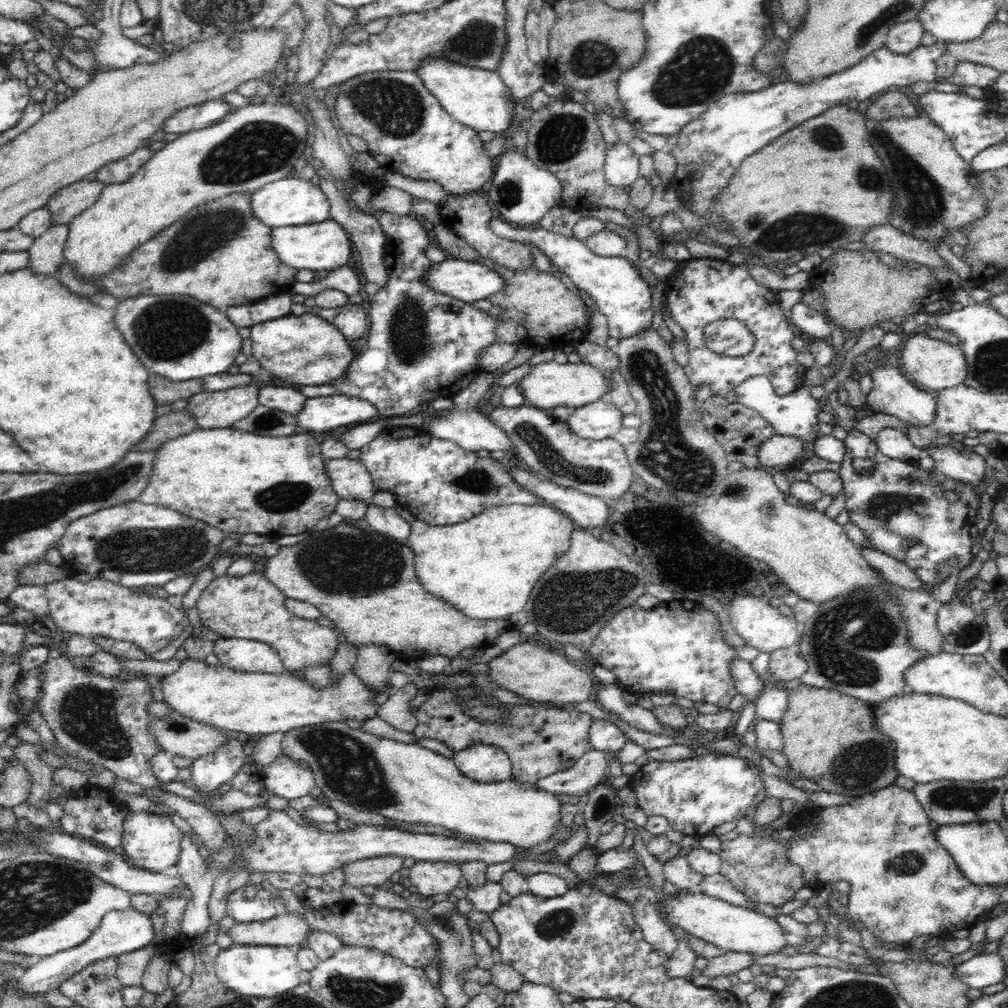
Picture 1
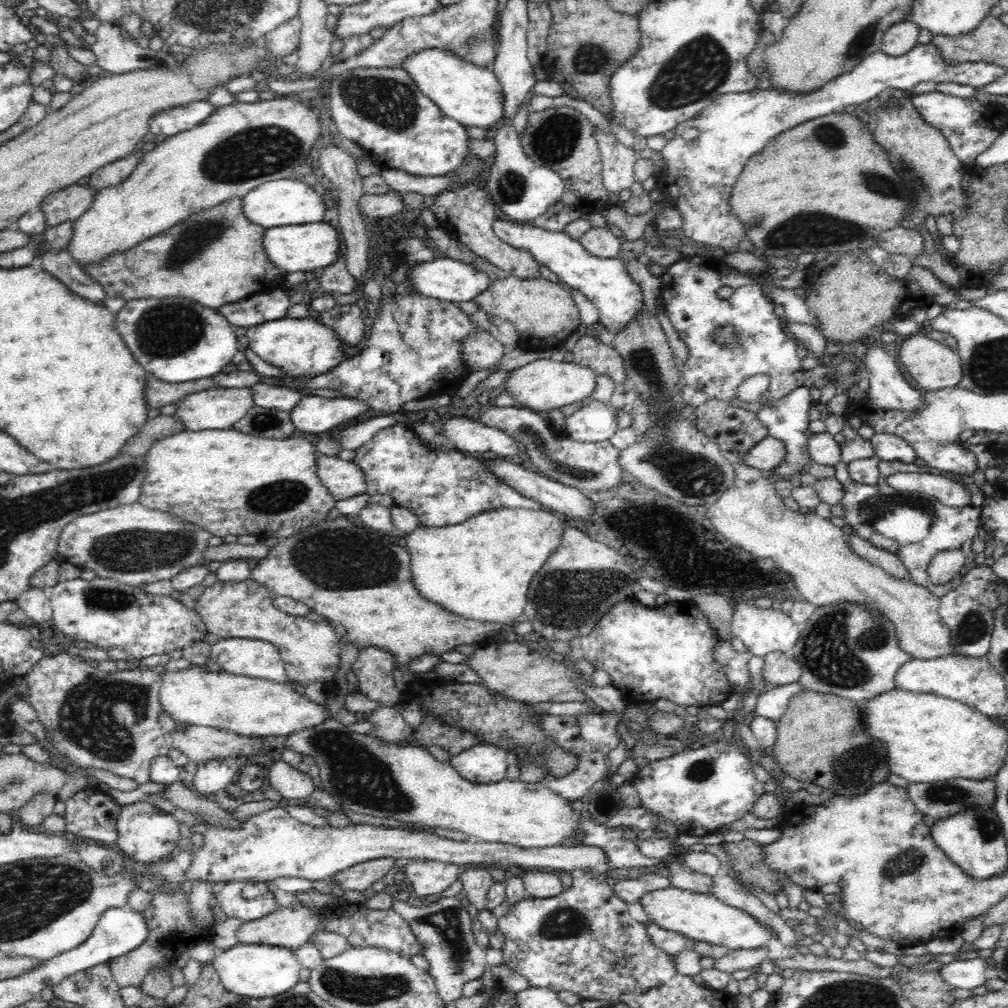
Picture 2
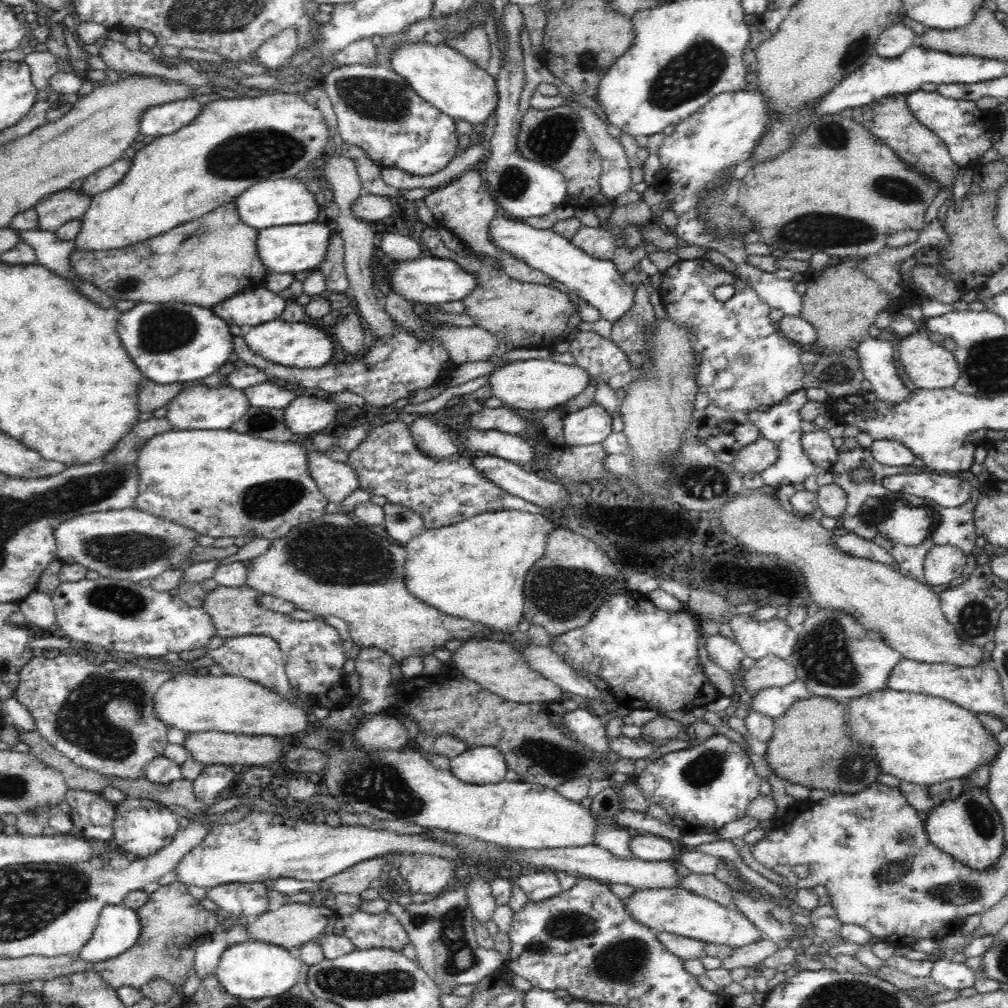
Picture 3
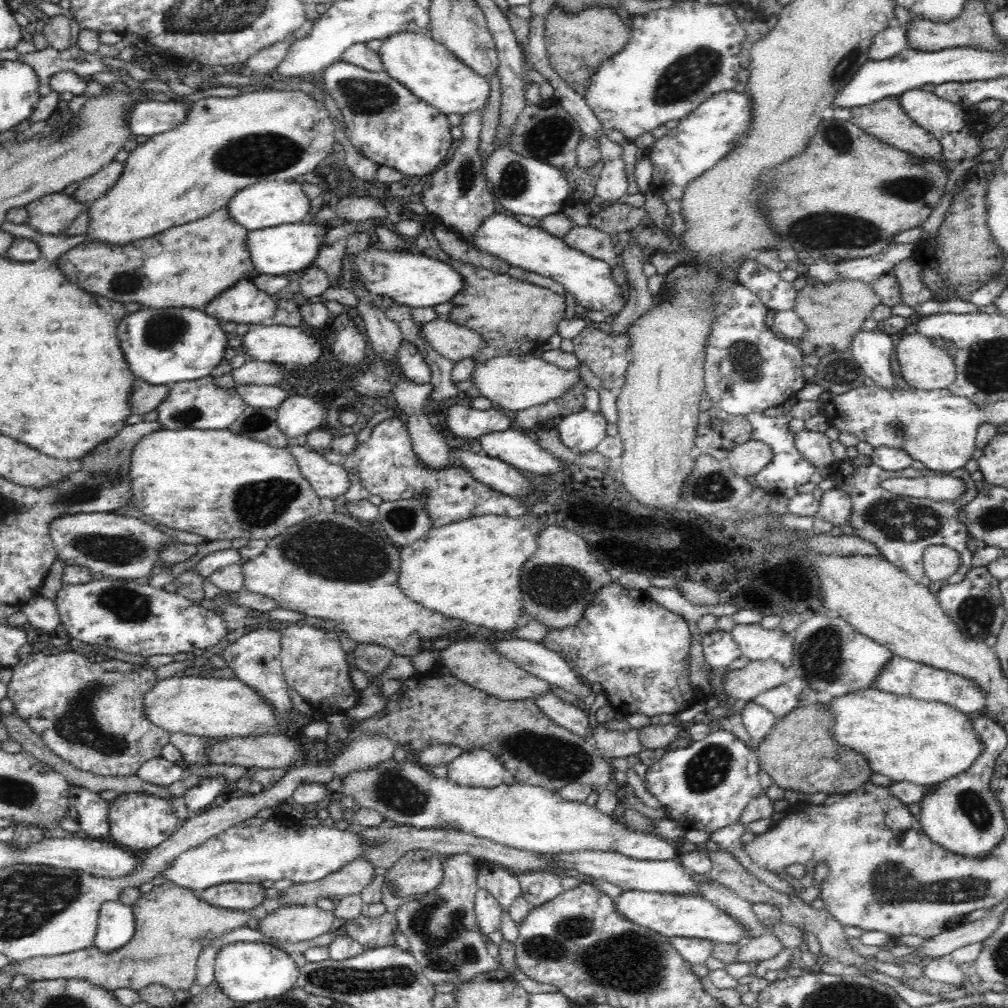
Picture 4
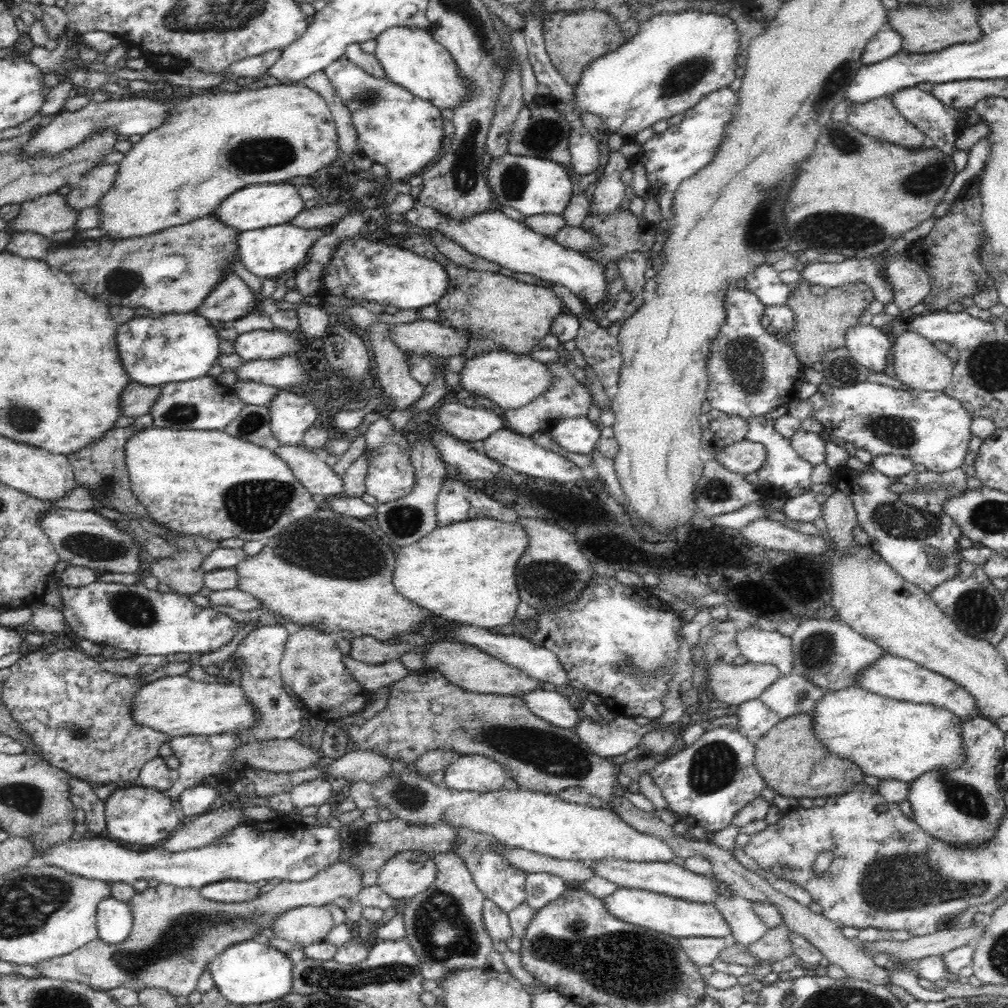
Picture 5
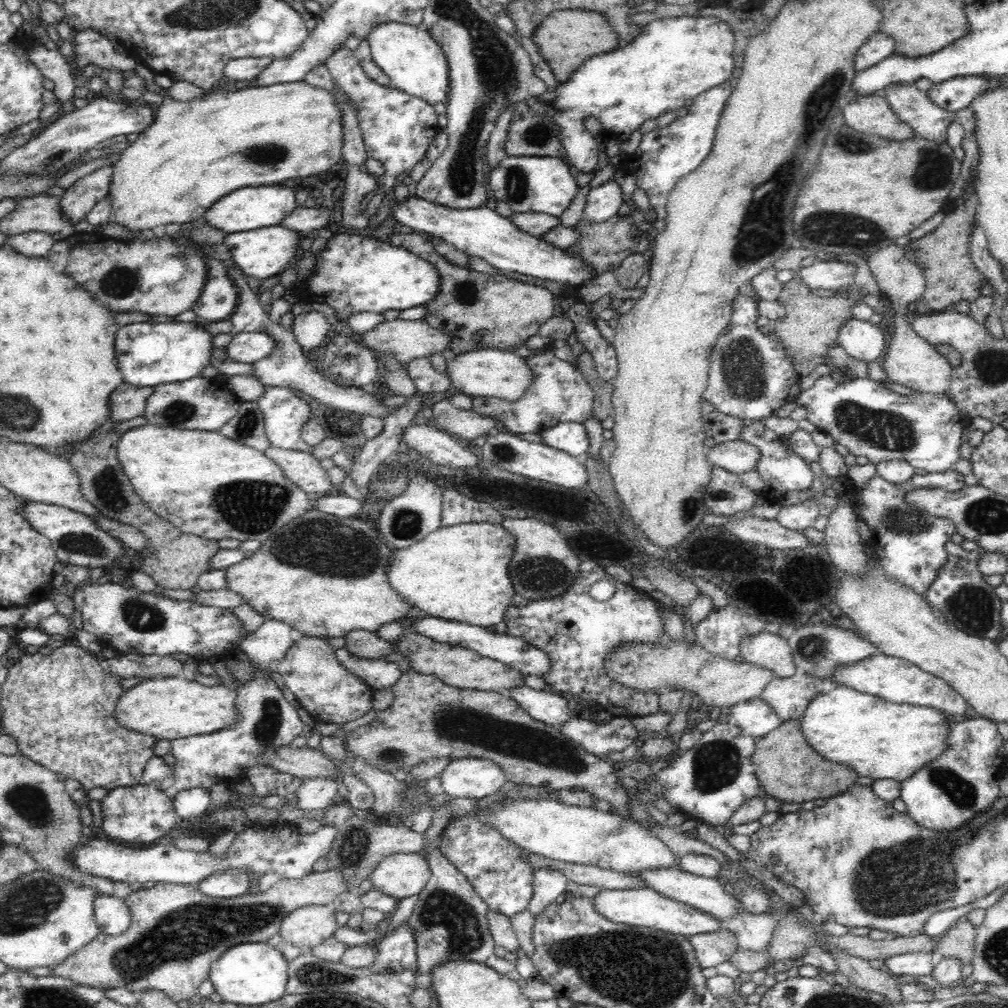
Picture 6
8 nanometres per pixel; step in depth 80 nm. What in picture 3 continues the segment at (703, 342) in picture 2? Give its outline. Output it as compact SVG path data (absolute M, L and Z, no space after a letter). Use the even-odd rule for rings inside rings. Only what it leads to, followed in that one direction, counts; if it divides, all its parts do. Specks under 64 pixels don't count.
M706 257L679 260L663 272L658 291L670 319L678 325L684 325L692 333L692 353L696 355L696 388L698 392L707 394L716 406L749 413L757 406L774 406L804 386L806 373L800 362L800 353L804 347L781 335L768 317L771 308L738 275L725 272ZM722 284L730 284L735 290L733 296L725 302L713 295L714 288Z

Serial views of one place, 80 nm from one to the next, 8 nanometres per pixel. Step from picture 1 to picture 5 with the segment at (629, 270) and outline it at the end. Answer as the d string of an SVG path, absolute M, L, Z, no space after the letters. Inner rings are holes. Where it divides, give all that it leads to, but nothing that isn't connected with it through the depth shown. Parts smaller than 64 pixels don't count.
M416 199L414 207L404 213L403 218L414 226L441 232L474 256L496 262L501 268L532 274L550 283L565 286L580 298L585 306L597 306L593 308L599 309L601 313L618 306L616 300L609 300L606 295L608 287L602 262L596 262L580 251L564 249L550 236L536 234L536 231L528 228L522 221L508 218L502 211L492 210L468 217L464 221L456 221L430 206L420 204L419 199Z

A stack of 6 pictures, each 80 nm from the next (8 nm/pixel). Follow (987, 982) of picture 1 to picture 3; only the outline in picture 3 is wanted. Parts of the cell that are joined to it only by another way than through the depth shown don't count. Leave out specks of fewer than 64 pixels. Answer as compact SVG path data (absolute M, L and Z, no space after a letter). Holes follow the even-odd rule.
M949 957L934 961L930 975L936 983L944 985L950 991L972 988L977 980L972 968L968 968L964 963L952 962Z

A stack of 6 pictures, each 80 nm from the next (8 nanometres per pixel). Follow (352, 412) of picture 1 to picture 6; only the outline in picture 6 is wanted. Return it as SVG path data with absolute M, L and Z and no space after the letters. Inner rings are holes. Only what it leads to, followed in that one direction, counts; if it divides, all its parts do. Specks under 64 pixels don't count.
M263 387L264 392L257 403L264 415L265 435L270 447L311 453L312 447L301 438L302 427L311 415L308 403L292 389Z

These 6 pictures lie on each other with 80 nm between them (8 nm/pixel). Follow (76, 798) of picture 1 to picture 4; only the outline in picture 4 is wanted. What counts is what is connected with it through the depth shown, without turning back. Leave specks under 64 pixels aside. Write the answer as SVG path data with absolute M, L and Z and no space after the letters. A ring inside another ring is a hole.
M72 785L69 788L68 800L79 814L78 818L75 819L79 828L79 835L92 837L93 839L102 839L108 836L111 829L109 819L110 802L102 799L100 793L92 792L92 790L78 785Z

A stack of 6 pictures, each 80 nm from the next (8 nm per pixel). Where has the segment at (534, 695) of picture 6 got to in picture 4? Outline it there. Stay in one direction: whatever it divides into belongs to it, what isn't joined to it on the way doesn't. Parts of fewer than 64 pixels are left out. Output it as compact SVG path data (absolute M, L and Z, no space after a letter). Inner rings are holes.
M553 693L534 697L533 699L543 713L554 720L554 723L580 737L588 736L588 739L591 738L588 734L588 730L590 730L588 729L588 726L590 726L590 715L580 704L562 701Z

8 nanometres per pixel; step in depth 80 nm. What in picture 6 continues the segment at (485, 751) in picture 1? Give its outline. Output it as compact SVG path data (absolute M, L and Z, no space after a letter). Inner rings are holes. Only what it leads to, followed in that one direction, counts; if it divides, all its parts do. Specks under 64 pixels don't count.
M470 757L451 760L440 777L444 793L454 798L484 798L498 792L507 781L504 771L495 762Z

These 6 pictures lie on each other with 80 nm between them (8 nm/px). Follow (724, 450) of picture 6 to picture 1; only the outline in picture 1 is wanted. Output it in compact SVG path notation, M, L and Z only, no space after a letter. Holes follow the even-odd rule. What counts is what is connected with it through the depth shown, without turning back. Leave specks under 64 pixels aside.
M774 433L760 448L758 461L760 468L772 470L792 468L811 455L811 445L802 439L780 436Z

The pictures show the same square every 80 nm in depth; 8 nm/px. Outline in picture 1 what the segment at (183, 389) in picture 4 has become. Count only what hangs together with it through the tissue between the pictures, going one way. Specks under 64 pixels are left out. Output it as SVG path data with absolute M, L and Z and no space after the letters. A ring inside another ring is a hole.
M250 383L218 392L202 390L189 397L185 411L195 415L200 429L230 428L259 405L259 388Z

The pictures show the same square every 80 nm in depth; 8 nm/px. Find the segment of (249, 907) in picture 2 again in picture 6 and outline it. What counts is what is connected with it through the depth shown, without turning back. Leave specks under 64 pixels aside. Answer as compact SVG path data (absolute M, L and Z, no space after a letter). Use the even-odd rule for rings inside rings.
M230 870L230 872L208 877L207 880L200 882L197 887L203 895L230 898L249 893L250 879L245 873Z

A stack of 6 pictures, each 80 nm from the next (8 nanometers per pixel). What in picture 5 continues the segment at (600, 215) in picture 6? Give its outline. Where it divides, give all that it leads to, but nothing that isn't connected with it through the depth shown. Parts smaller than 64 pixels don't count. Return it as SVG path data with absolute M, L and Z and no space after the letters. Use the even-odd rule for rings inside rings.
M610 151L609 160L603 174L598 178L592 200L589 204L589 214L606 216L619 208L620 202L630 196L630 190L620 181L620 173L630 167L631 161L618 151Z

